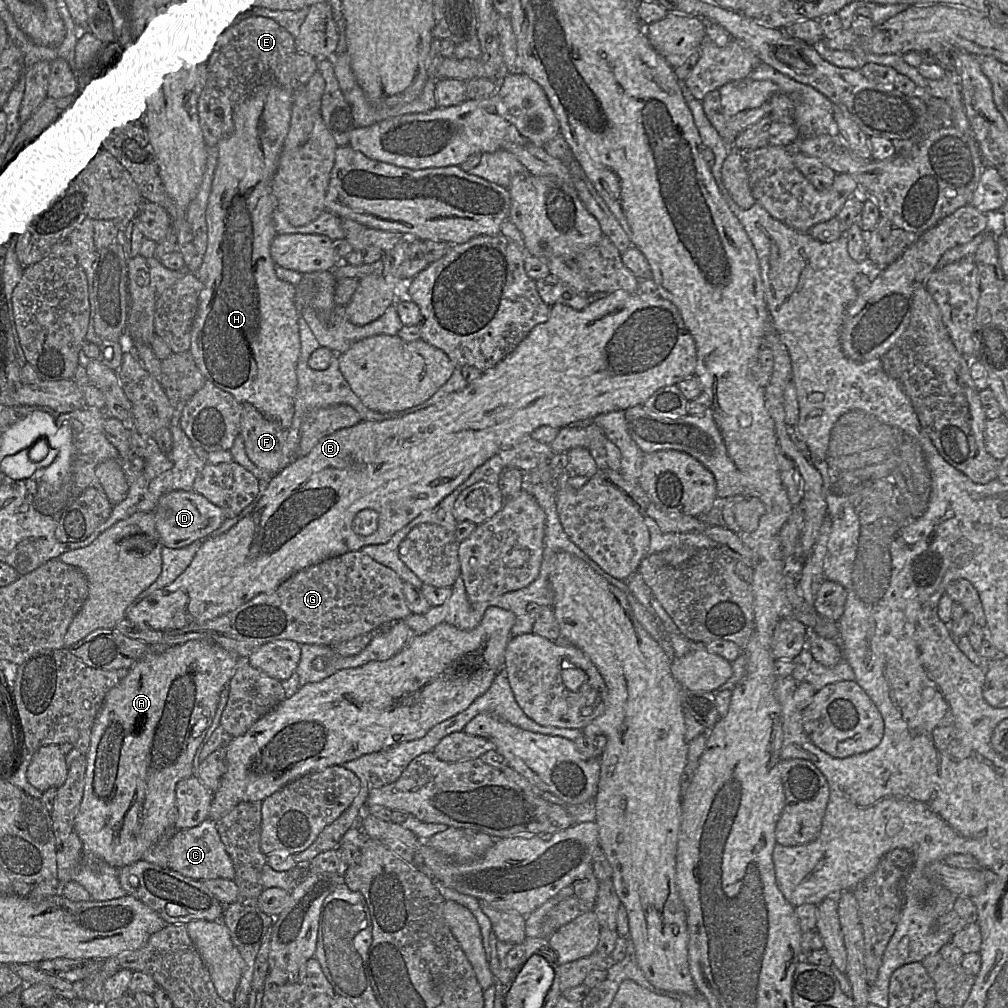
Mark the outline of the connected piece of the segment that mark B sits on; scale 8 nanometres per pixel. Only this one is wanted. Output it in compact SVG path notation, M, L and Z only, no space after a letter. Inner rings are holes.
M642 280L638 281L638 291L634 294L630 294L624 291L617 291L612 293L592 293L592 295L588 295L586 297L586 302L584 302L584 307L581 309L574 309L572 307L563 305L563 304L554 304L551 306L550 314L548 318L536 325L529 334L519 343L519 345L515 348L513 352L508 354L505 358L503 358L500 362L495 364L493 367L481 371L474 366L468 365L464 363L464 357L461 356L461 342L466 342L468 347L468 336L435 336L435 333L438 331L437 329L426 329L418 330L417 327L404 327L401 326L399 332L394 335L376 335L369 338L365 338L359 341L354 342L346 351L339 353L339 365L340 371L343 374L344 378L350 385L352 391L356 394L356 396L360 399L366 407L389 407L389 406L402 406L403 411L407 411L404 415L389 415L389 416L374 416L374 412L370 411L365 408L359 408L353 410L352 407L349 406L347 403L337 404L331 407L324 407L318 406L314 409L310 410L305 414L305 416L301 419L299 425L299 435L296 434L296 430L294 429L293 420L291 426L288 429L290 431L290 448L295 449L296 451L296 458L290 462L287 466L282 468L276 474L272 476L263 476L259 479L259 494L258 496L247 506L243 509L243 511L239 515L227 515L225 514L222 516L221 520L215 525L222 523L222 526L218 527L218 534L205 534L196 540L188 543L184 547L181 548L162 548L162 567L160 574L156 578L156 580L147 587L142 593L140 593L135 601L130 605L124 617L130 621L130 623L136 623L139 625L143 625L145 627L151 627L154 630L181 630L193 623L219 623L220 618L228 615L229 612L239 608L245 602L249 601L253 597L264 593L270 592L275 589L286 577L291 575L292 573L306 568L308 566L320 563L329 558L333 558L336 556L340 556L347 552L353 551L361 551L363 547L373 544L381 544L387 542L390 537L399 529L406 526L409 522L411 522L414 518L420 515L422 512L435 508L447 495L449 495L457 486L463 483L470 474L474 471L474 469L488 460L490 457L495 455L499 452L504 452L510 448L513 448L517 445L521 440L525 437L530 436L536 429L541 427L552 427L552 428L561 428L561 427L589 427L590 425L595 423L595 419L601 415L606 414L609 412L617 411L617 410L625 410L636 405L644 404L652 394L657 391L658 389L666 386L670 386L672 384L676 384L679 380L682 380L685 376L690 375L688 373L688 359L689 359L689 336L686 330L686 327L678 314L678 311L675 306L673 306L669 301L660 297L657 292L656 285L654 281L651 280Z

